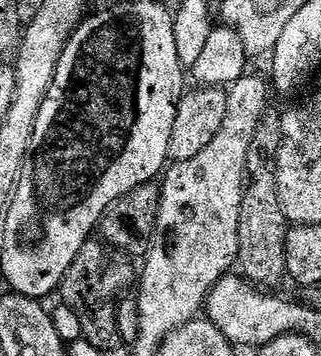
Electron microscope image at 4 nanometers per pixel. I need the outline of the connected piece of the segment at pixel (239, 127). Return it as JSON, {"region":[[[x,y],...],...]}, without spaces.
{"region":[[[246,74],[237,80],[228,89],[229,101],[227,102],[227,118],[223,118],[223,126],[219,126],[219,134],[215,134],[215,138],[211,142],[211,146],[207,146],[207,150],[203,150],[203,154],[195,154],[195,158],[190,160],[179,160],[170,163],[164,169],[163,179],[160,181],[161,186],[161,205],[157,211],[157,232],[153,235],[153,245],[149,247],[147,255],[144,257],[145,269],[140,269],[139,284],[141,280],[141,292],[136,293],[139,302],[139,314],[141,315],[141,335],[157,336],[156,338],[164,338],[177,328],[181,328],[187,322],[198,319],[202,315],[205,301],[209,298],[209,291],[217,285],[224,276],[230,271],[229,268],[238,263],[237,255],[239,254],[239,222],[241,221],[241,203],[247,191],[247,169],[250,167],[249,153],[254,151],[257,136],[257,127],[261,124],[261,119],[265,116],[265,107],[269,104],[269,88],[271,92],[271,84],[268,79],[265,80],[261,76],[252,76]]]}

